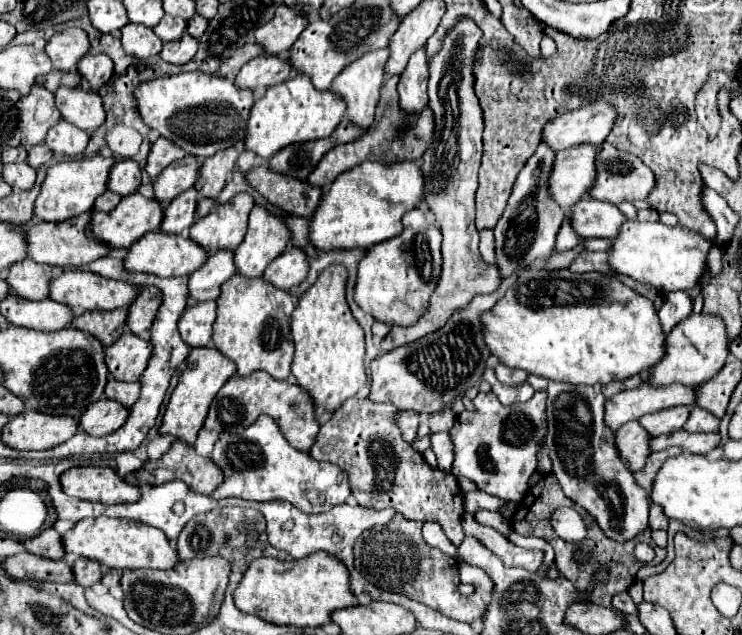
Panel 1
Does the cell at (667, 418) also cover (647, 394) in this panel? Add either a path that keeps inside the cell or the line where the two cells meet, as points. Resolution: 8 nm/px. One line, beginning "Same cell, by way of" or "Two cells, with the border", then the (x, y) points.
Two cells, with the border (639, 420), (640, 417), (643, 417), (644, 415), (656, 411), (662, 411), (662, 409), (669, 409), (670, 407), (688, 406), (691, 408)

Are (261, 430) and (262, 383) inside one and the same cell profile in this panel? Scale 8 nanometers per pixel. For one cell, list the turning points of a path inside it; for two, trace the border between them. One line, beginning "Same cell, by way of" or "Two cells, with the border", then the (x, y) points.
Two cells, with the border (220, 434), (225, 432), (241, 433), (259, 420), (263, 414), (266, 414), (276, 420), (284, 437), (296, 449), (310, 452)

